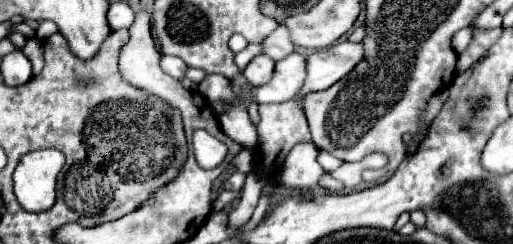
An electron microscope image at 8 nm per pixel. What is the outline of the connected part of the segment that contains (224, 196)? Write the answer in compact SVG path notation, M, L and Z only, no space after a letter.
M222 191L218 195L218 199L212 203L212 209L214 211L222 211L222 207L226 207L228 203L232 203L236 199L240 199L240 191Z

